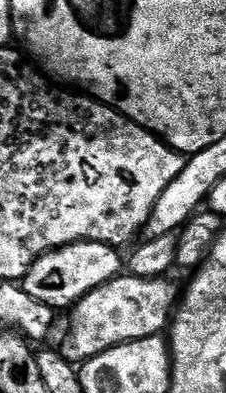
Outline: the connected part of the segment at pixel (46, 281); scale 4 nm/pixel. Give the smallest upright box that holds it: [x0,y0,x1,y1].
[24,242,124,312]

